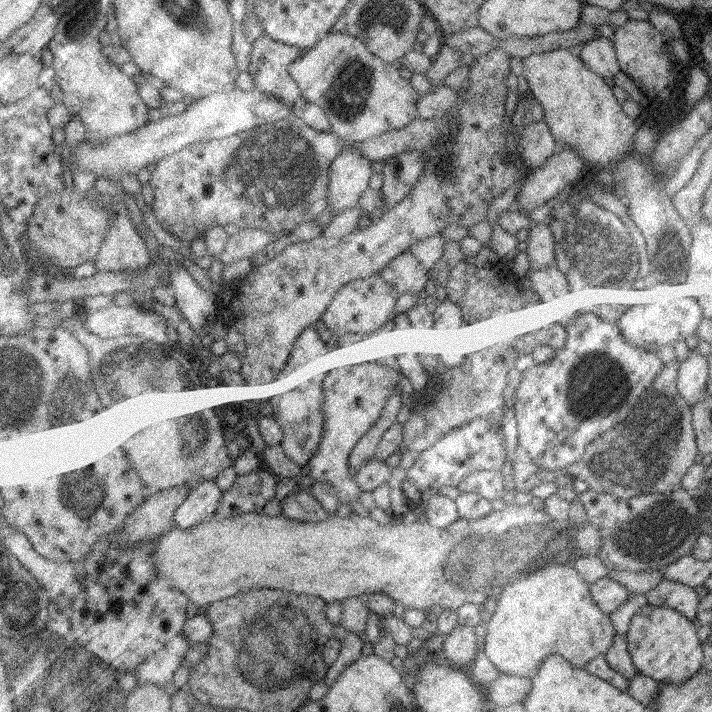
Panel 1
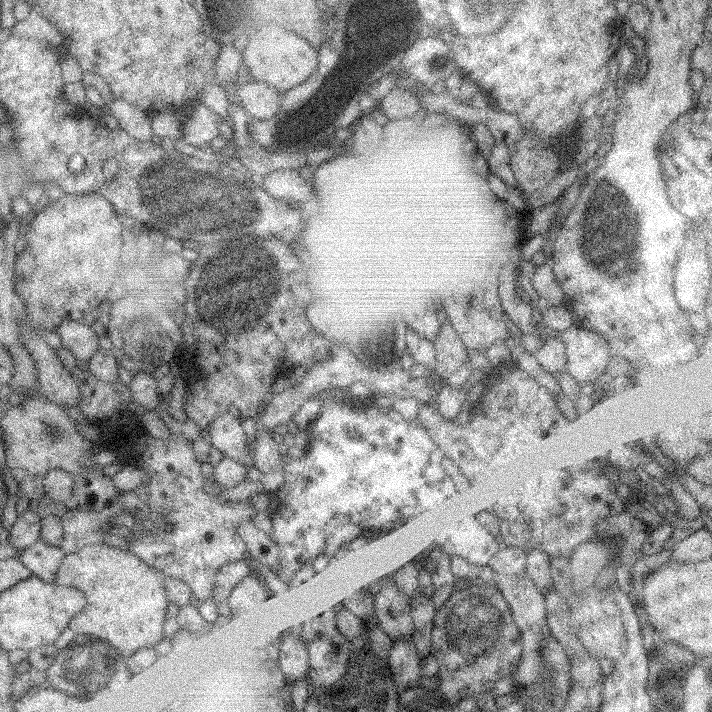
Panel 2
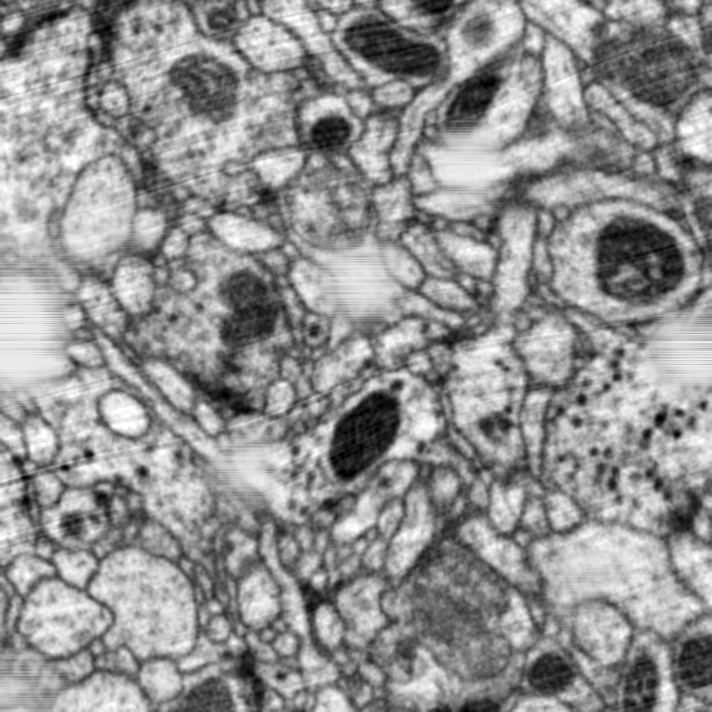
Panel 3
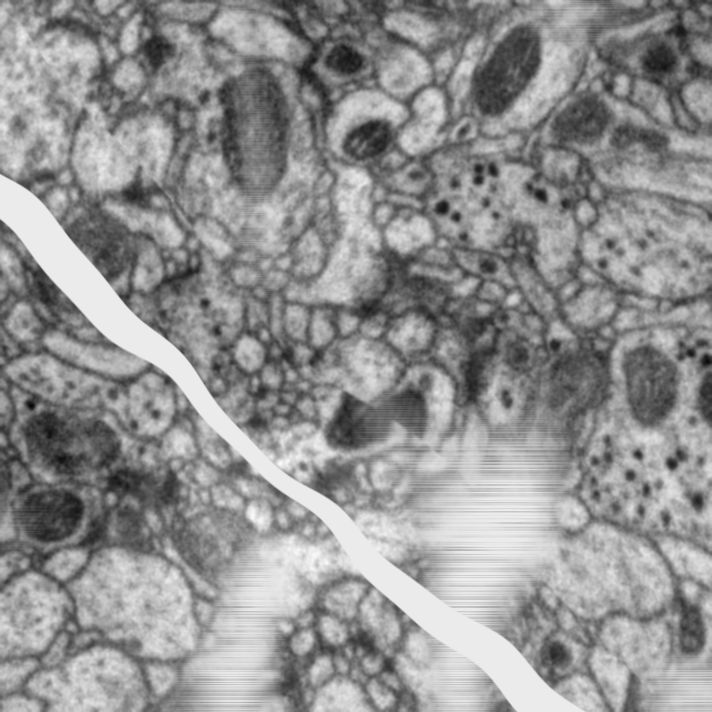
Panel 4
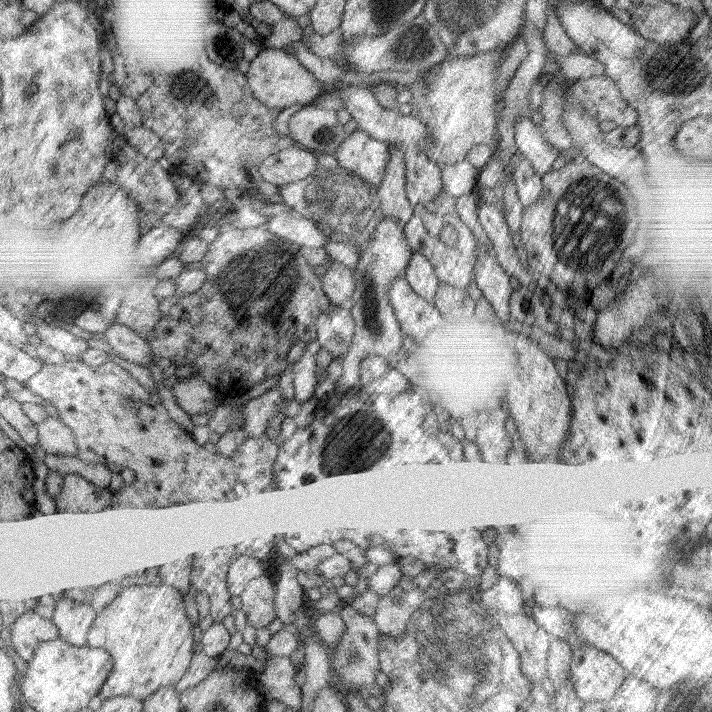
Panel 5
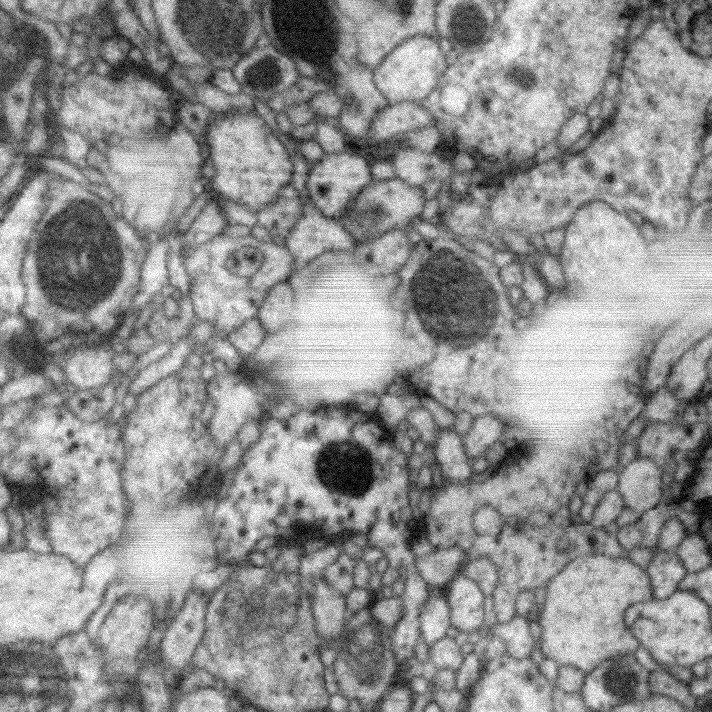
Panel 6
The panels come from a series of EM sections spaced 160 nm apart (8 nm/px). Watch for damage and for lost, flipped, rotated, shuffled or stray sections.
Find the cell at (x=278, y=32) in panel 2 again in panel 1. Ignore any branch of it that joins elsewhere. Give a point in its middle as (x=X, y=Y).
(x=534, y=11)

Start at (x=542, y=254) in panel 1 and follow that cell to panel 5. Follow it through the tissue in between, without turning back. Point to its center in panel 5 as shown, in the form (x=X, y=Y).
(x=138, y=312)

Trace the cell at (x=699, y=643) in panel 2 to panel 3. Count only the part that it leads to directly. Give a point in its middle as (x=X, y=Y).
(x=637, y=577)

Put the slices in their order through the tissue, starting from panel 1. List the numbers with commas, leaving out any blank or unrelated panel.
1, 4, 3, 5, 6, 2

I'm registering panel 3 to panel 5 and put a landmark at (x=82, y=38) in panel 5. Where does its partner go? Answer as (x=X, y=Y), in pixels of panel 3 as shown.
(x=69, y=49)

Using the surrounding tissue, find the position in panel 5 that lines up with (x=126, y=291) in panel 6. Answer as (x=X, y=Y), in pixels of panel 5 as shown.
(x=548, y=259)

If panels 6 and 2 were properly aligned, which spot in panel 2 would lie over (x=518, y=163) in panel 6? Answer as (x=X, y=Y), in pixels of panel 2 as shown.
(x=170, y=143)

